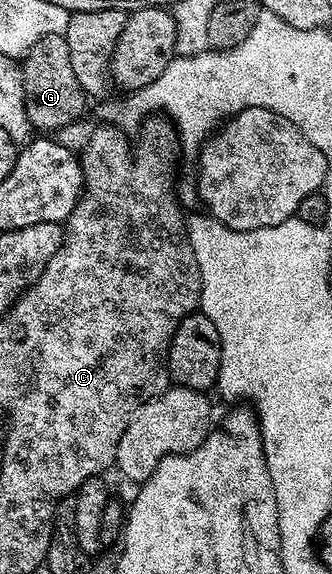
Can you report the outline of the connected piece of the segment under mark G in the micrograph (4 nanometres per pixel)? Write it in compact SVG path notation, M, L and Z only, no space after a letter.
M48 35L44 39L40 39L30 49L26 50L26 56L21 62L20 68L22 70L22 90L26 93L26 121L29 124L34 124L38 131L50 131L46 129L62 129L65 125L70 125L82 112L86 109L88 98L86 92L80 87L80 83L76 79L76 71L72 71L72 55L68 55L68 43L63 35Z

